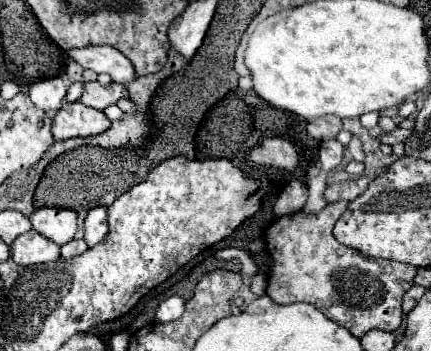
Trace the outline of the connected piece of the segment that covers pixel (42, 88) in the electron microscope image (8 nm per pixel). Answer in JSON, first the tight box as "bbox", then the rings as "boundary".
{"bbox":[28,77,66,113],"boundary":[[[62,77],[44,79],[44,81],[28,85],[28,95],[30,95],[32,103],[36,107],[40,107],[42,111],[46,111],[46,113],[58,111],[66,97],[66,85],[64,85]]]}

